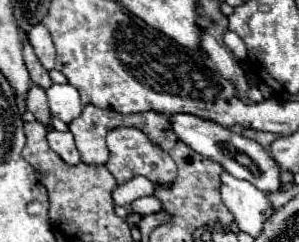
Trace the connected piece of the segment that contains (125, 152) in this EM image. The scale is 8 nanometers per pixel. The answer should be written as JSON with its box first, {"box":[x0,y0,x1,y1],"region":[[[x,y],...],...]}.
{"box":[106,128,176,184],"region":[[[114,128],[106,134],[106,144],[110,150],[110,158],[106,162],[106,168],[116,178],[118,184],[124,184],[126,180],[130,180],[134,176],[156,178],[158,184],[172,182],[176,178],[174,160],[166,152],[160,152],[160,148],[156,148],[154,144],[148,144],[148,138],[138,128]]]}

